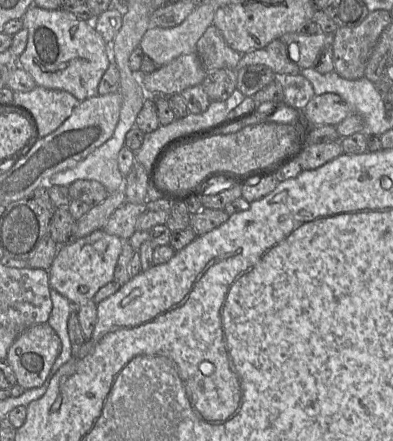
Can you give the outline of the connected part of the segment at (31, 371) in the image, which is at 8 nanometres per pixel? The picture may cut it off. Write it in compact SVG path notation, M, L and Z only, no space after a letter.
M47 323L24 330L12 343L5 361L12 368L17 384L24 389L37 388L45 382L62 349L61 340Z

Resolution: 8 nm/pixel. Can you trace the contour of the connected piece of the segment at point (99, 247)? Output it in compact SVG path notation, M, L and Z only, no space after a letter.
M99 229L85 237L70 239L60 245L48 270L50 288L55 289L77 307L93 300L102 286L114 280L114 271L123 243L121 238Z

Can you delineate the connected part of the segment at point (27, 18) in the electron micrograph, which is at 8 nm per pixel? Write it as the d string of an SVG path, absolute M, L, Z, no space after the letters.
M32 4L21 18L28 31L25 51L17 65L25 70L37 86L62 90L79 101L98 95L99 82L111 63L111 52L93 22L78 19L63 9L46 10Z

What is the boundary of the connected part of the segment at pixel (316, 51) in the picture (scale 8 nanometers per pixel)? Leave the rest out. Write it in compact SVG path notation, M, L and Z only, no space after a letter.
M298 32L287 33L279 39L286 45L288 57L300 69L314 68L315 62L325 46L332 46L333 34L319 32L313 35L304 35Z

